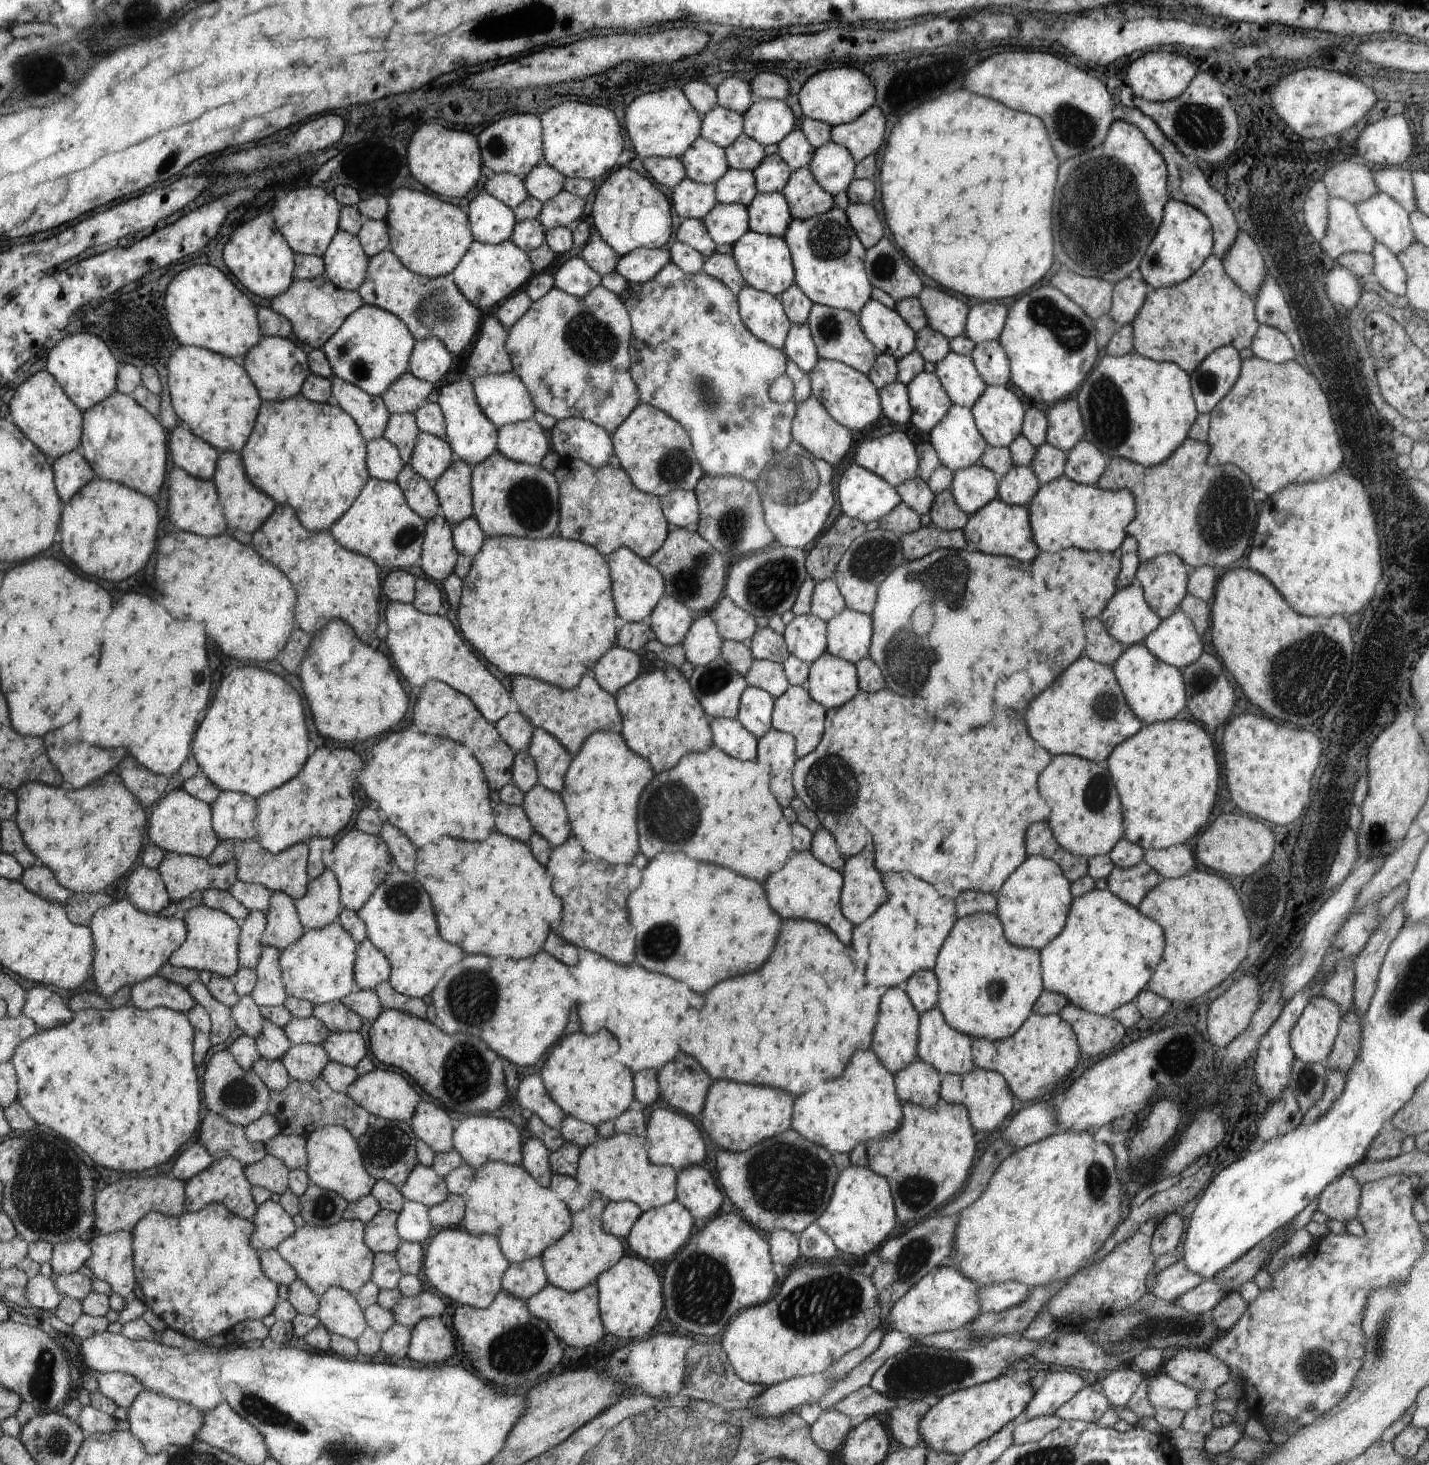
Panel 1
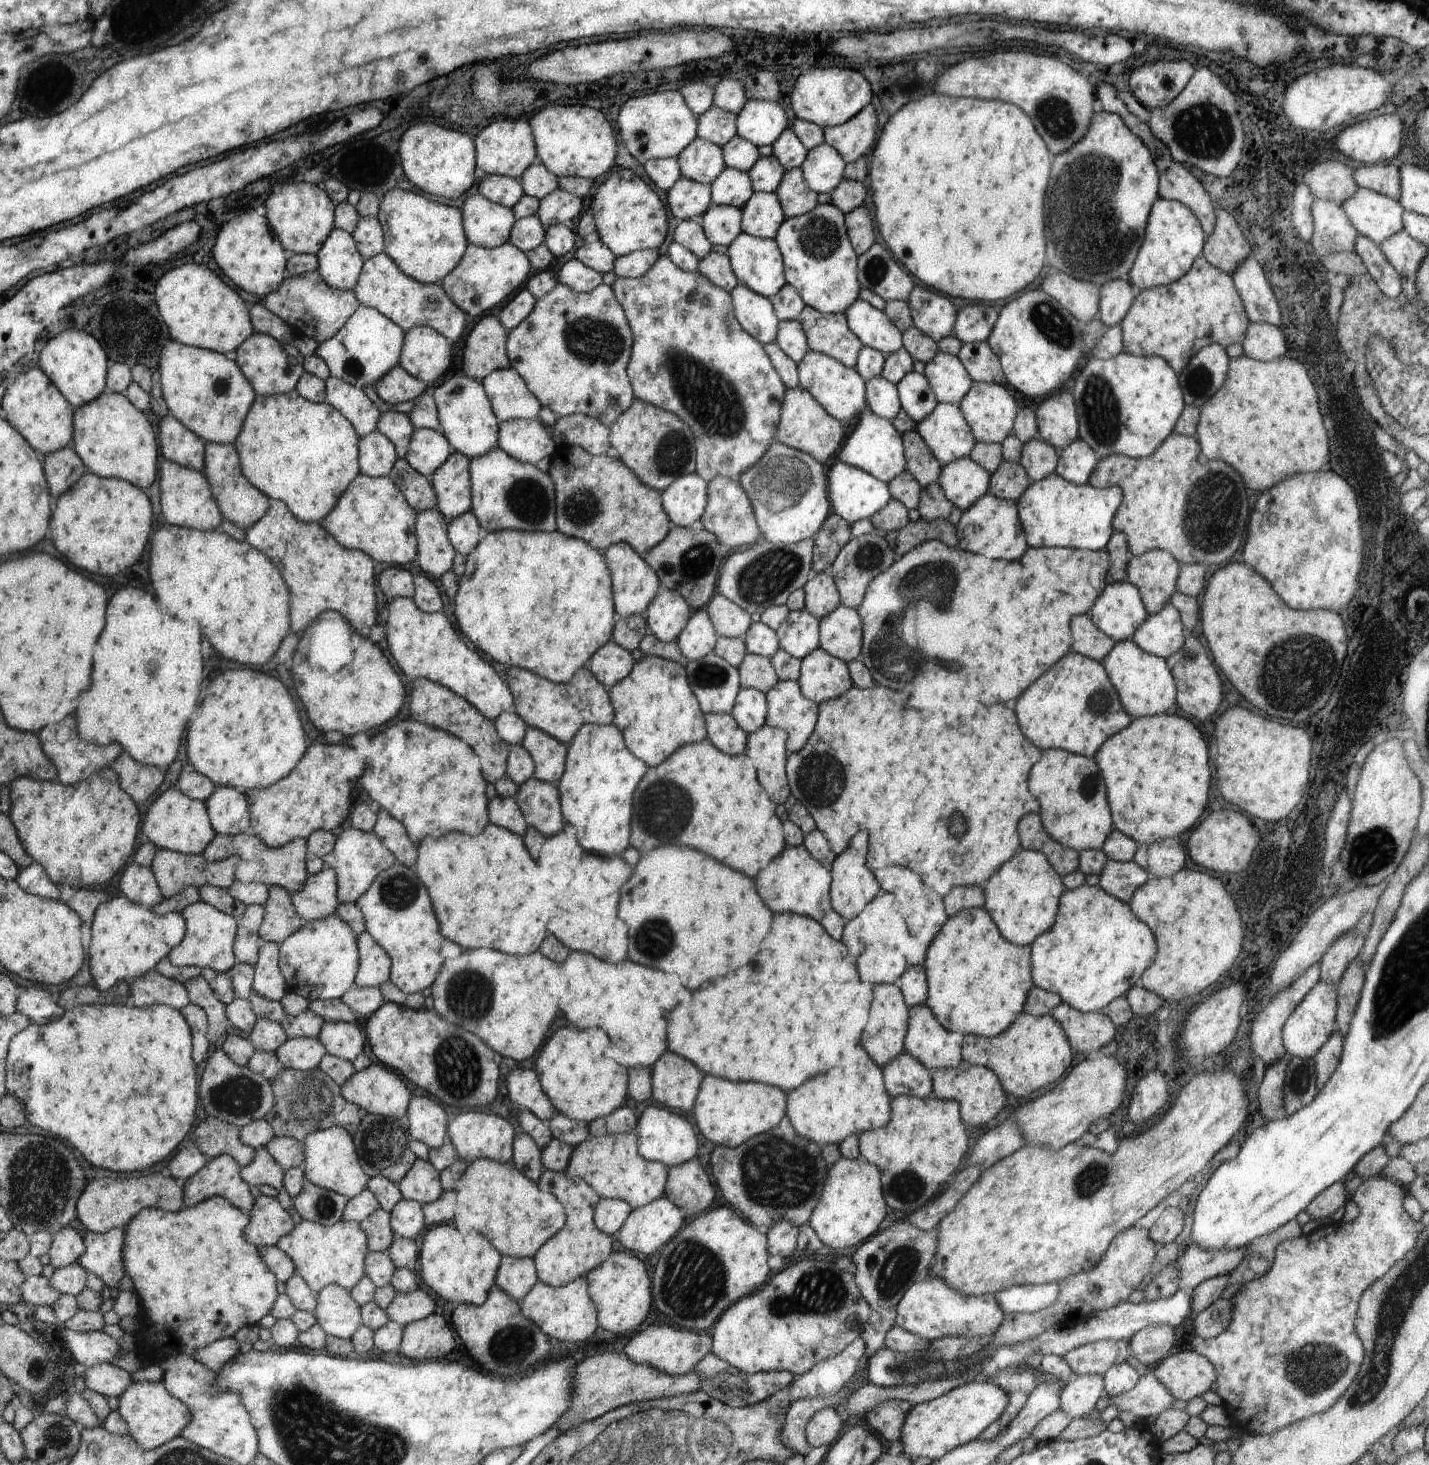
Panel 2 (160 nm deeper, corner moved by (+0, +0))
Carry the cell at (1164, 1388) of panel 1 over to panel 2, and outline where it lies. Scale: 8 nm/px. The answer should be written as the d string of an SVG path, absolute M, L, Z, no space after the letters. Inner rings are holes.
M1151 1371L1146 1376L1141 1376L1134 1388L1128 1392L1111 1396L1109 1404L1116 1406L1119 1414L1132 1412L1139 1421L1144 1422L1152 1414L1159 1415L1162 1411L1170 1408L1174 1399Z

